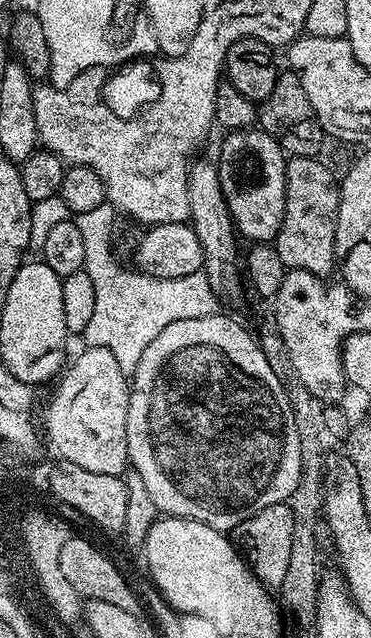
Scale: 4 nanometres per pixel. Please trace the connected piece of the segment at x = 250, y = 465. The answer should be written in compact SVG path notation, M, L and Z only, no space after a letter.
M221 312L213 313L200 319L180 319L176 323L168 323L148 347L140 355L140 363L134 368L130 381L130 402L128 403L128 455L133 472L144 479L144 487L148 487L148 495L152 495L152 503L156 503L159 514L172 517L187 517L193 521L204 523L213 529L232 531L244 519L256 515L264 507L281 505L286 502L300 480L301 449L300 435L297 434L293 410L288 403L288 395L280 380L271 370L264 351L258 345L258 338L250 333L238 321L230 317L222 317Z

